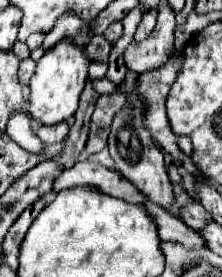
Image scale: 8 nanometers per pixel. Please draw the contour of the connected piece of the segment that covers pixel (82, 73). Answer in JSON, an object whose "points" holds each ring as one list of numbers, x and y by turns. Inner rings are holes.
{"points":[[70,37,58,41,58,45,48,49,40,57,36,65,36,73,30,79,28,113,34,119,40,119,42,125,54,125,58,121,70,119,78,109,82,89,88,81,88,67,90,67,90,57,86,55,84,47,76,45]]}

